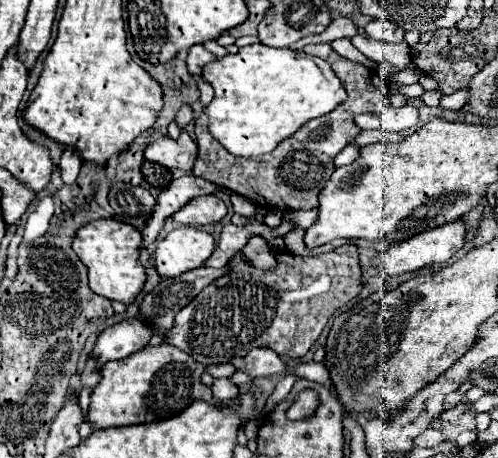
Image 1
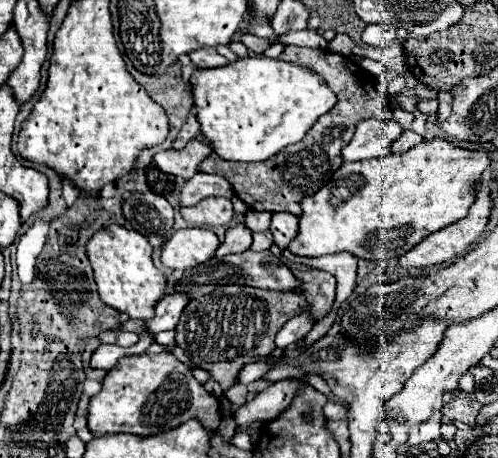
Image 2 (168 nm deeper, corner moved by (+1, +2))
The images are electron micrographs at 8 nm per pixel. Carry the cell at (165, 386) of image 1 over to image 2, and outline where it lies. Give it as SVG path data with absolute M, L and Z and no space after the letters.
M143 353L119 359L119 363L107 373L101 393L91 397L89 403L89 431L95 437L109 433L149 437L179 427L189 419L201 421L205 429L215 433L221 417L217 397L207 393L205 387L195 381L189 367L173 353Z

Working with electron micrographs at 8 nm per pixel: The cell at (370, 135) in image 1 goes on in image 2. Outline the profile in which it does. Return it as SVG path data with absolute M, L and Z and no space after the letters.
M403 131L403 133L401 133L401 137L393 143L393 147L391 147L391 149L393 149L395 153L405 153L405 151L407 151L407 149L411 149L413 145L417 145L419 141L423 141L423 137L421 137L421 135L417 135L415 131Z

